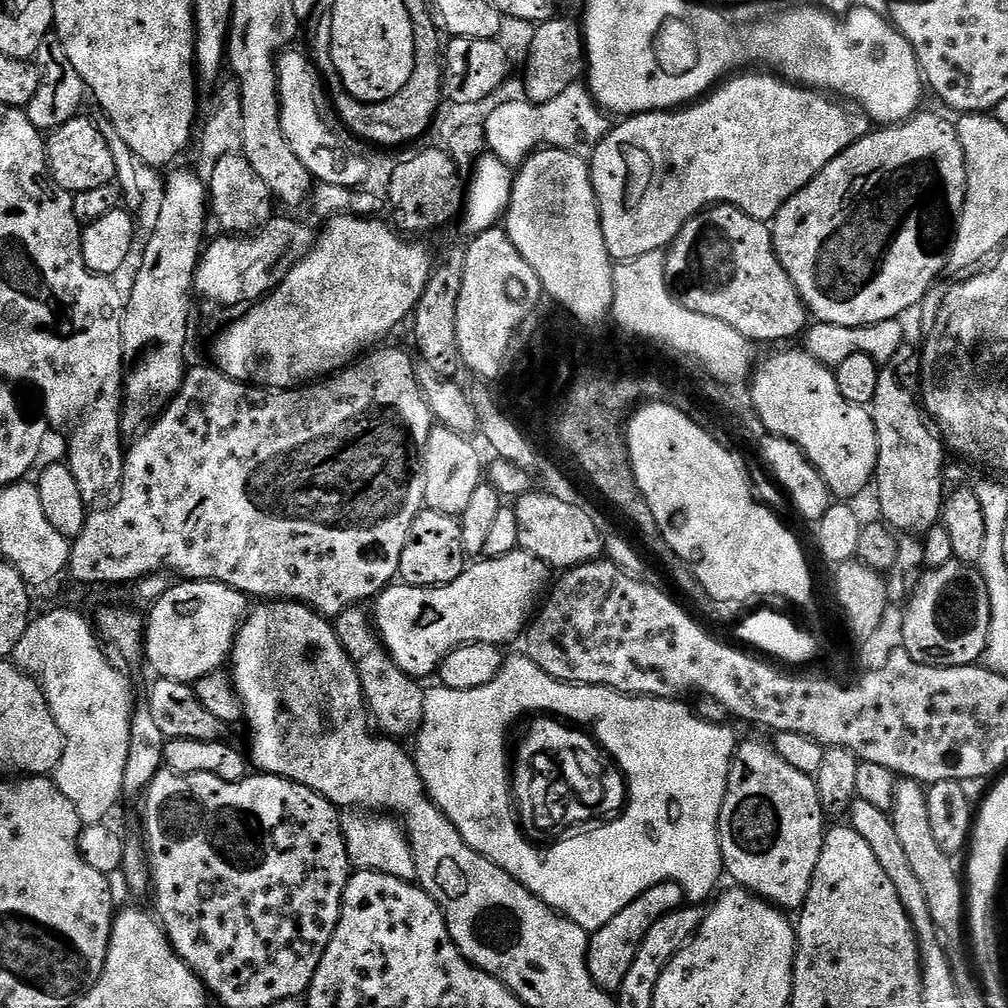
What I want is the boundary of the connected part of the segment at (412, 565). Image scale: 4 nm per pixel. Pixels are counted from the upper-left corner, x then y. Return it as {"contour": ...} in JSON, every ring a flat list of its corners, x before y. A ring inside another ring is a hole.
{"contour":[[425,507,414,518,410,534,406,538,406,546,402,546,399,579,416,588,436,588,440,584,454,582,454,578,464,573,465,567,466,557,459,519]]}

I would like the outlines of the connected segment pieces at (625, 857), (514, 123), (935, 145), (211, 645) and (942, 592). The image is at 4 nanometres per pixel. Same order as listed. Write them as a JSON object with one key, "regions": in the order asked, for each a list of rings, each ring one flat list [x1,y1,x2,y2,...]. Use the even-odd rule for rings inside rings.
{"regions":[[[527,654,519,655,509,655,505,659,504,665,498,670,498,674,490,682,486,682,486,686,478,686,470,690,454,690,453,688,435,686,436,688,429,687,425,691,422,722,414,736,414,741,416,740,414,759,416,768,420,772,421,782,424,784,424,790,428,793,428,799,440,808,445,818,456,828,460,837,479,856,485,856,491,864,502,866,502,870,506,870,506,874,510,874,519,884,526,886,526,890,530,890,530,894,537,896,543,904,550,906,570,922,582,926,589,934,597,932,602,926,606,926,606,922,610,922,610,918,614,918,614,914,618,914,618,910,626,910,626,906,630,906,630,902,634,902,634,898,638,898,654,886,664,884,667,880,673,880,684,891,685,897,691,903,697,906,703,905,705,903,703,900,707,901,717,891,716,883,719,882,720,876,725,875,724,859,720,853,720,843,718,842,718,818,726,794,728,771,732,765,732,755,736,753,738,736,735,736,727,728,727,723,712,723,704,720,692,708,688,709,684,705,687,703,681,702,679,699,653,700,651,696,630,696,616,692,613,688,599,688,593,684,568,684,564,680,555,680,553,676,546,674,546,670,538,667],[534,708,553,708,557,712,563,712,564,716,576,716,576,721,581,721,582,726,592,728,598,736,598,741,603,741,603,744,612,752,616,752,616,756,620,756,620,764,624,764,624,768,628,768,628,777,632,780,632,808,628,808,628,816,624,816,624,820,620,820,620,824,612,824,612,828,603,828,584,833,582,837,571,838,568,840,568,844,560,844,560,848,552,848,552,852,544,852,543,854,532,852,525,844,519,844,516,828,512,828,510,818,506,818,505,772,502,767,502,753,500,753,503,729,508,724,508,720,524,712,525,709]],[[578,83,545,104,533,104,528,100,503,102,482,123,487,151,497,156,508,168,519,170,533,152,543,147,591,158,597,146,609,134,610,123,607,119,609,117,597,104,591,91,583,83]],[[917,114,905,123,880,126,869,131,868,135,854,142,842,154,838,154,838,158,834,158,834,162,830,162,830,166,826,166,826,170,822,170,822,174,815,176,805,188,798,190,794,198,787,200,782,210,778,210,775,220,771,221,774,250,786,274,790,274,790,282,794,282,802,302,819,323,864,328,868,324,903,317,903,312,910,311,931,290,932,283,940,275,945,275,948,260,952,256,952,237,956,235,958,218,962,214,966,198,966,158,962,154,962,142,956,133,956,124,943,120,940,116,924,115]],[[184,580,173,583,147,609,146,627,144,629,144,656,157,677,177,680,183,684,192,684,211,672,221,671,225,667,236,640,236,632,244,623,250,611,249,597,225,584,213,580]],[[953,558,946,566,927,569,921,575,918,586,912,592,912,597,908,599,903,612,902,647,910,654,910,658,914,658,914,662,949,668,950,666,974,664,983,657,986,650,986,638,990,630,990,602,979,567,962,564]]]}

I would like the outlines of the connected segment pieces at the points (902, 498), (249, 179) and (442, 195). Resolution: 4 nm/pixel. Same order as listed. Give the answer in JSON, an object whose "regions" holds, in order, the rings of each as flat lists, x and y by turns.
{"regions":[[[897,352,892,360,881,367,878,390,870,405,880,451,876,463,874,489,876,488,876,500,880,503,880,512,884,515,881,516,883,523,900,534,923,534,937,527,942,520,946,496,946,445,926,419,913,385,911,388,904,377,908,372,906,352]],[[241,153,226,154,218,159,213,180,206,184,210,197,210,216,224,234,255,234,273,219,274,201,266,182,258,178,254,166]],[[429,146,424,148,421,152,413,154,409,160,404,160,392,172,392,177,388,180,388,200,386,196,386,204,392,207,392,216,396,219,395,227,401,233,412,234,408,232,428,232,431,228,440,228,452,215,457,215,458,200,456,204,456,195,461,195,462,180,458,175,458,169,455,162,451,158,451,154,440,146]]]}

